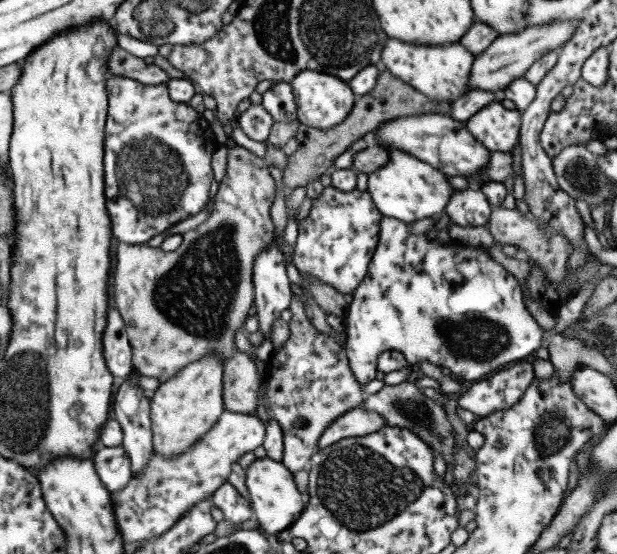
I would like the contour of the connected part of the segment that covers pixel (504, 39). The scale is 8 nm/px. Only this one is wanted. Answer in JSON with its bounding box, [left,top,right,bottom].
[469,20,579,92]

